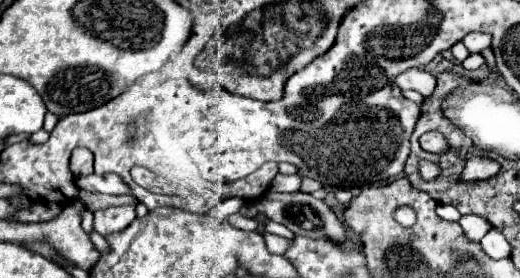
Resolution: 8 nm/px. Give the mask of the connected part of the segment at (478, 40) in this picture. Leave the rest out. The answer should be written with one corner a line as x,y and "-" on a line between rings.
473,32
463,38
463,44
467,46
469,52
481,52
483,48
491,46
491,36
485,32

